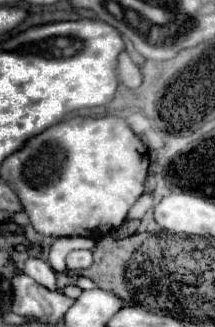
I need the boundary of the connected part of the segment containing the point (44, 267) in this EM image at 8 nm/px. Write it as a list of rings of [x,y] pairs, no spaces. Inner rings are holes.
[[[29,257],[25,263],[23,263],[23,271],[27,275],[31,275],[37,283],[41,283],[43,287],[55,291],[57,285],[55,285],[55,271],[51,269],[51,265],[45,261],[45,259],[39,259],[39,257]]]

